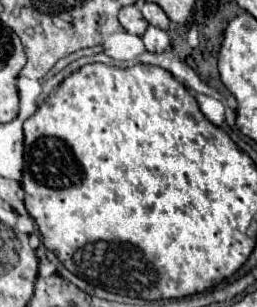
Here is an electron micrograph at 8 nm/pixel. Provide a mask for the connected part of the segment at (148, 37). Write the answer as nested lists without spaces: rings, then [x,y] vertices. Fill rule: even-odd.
[[[149,26],[145,30],[145,34],[141,36],[141,40],[145,44],[145,50],[153,52],[153,54],[165,52],[169,48],[169,34],[163,32],[163,30],[153,30],[153,26]]]

